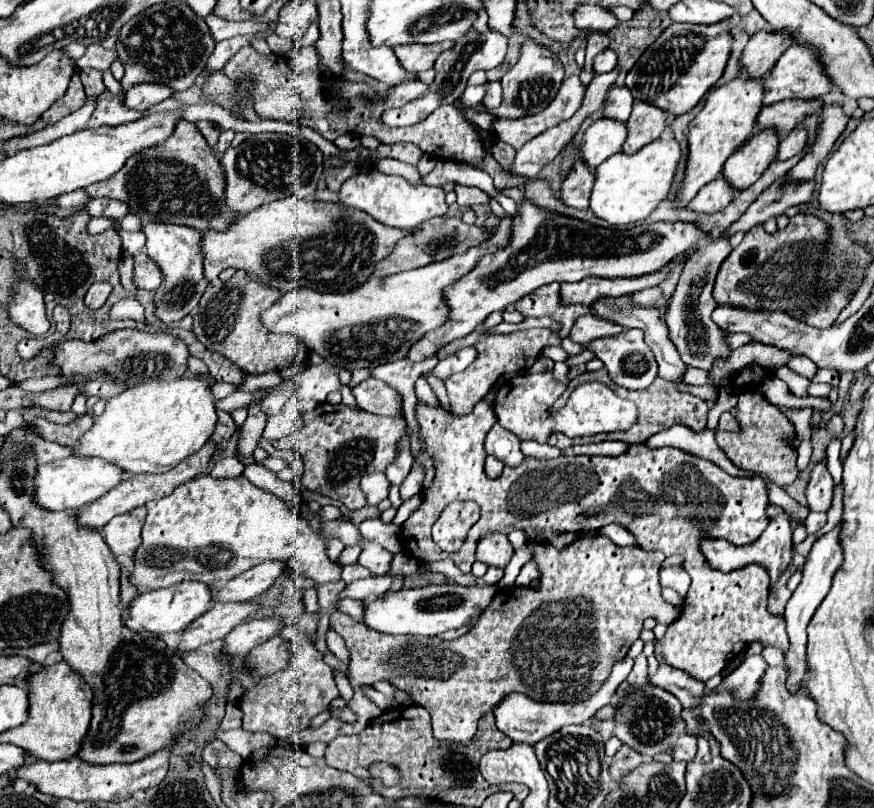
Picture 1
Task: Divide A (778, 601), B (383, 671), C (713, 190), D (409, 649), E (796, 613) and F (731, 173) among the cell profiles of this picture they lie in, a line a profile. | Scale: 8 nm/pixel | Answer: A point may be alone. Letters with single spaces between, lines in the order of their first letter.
A
B D
C
E
F

